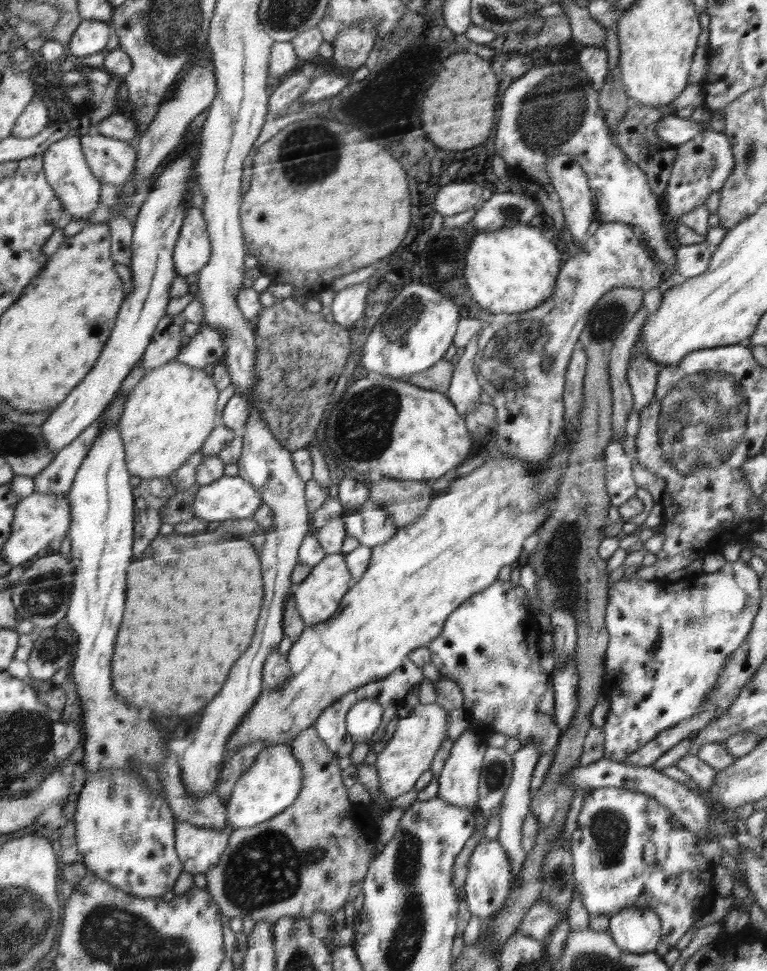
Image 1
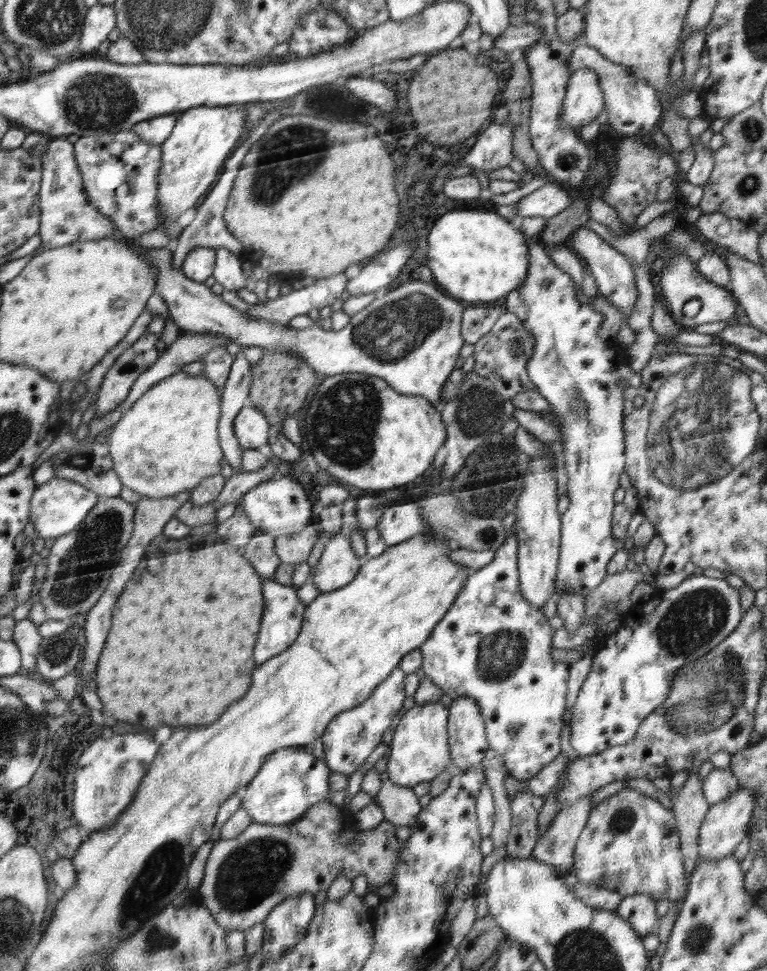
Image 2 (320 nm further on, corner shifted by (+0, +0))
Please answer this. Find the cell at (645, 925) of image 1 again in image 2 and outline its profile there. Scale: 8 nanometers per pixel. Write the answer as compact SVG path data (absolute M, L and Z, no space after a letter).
M650 895L624 897L614 911L641 937L655 932L659 925L656 901Z

